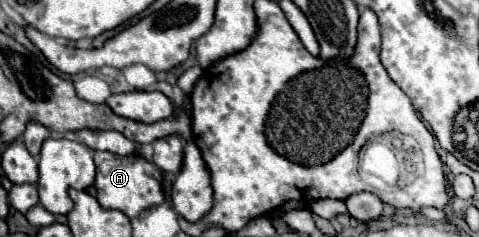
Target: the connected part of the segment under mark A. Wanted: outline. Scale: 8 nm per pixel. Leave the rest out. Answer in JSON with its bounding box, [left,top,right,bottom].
[93,151,163,219]

